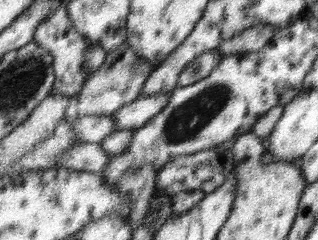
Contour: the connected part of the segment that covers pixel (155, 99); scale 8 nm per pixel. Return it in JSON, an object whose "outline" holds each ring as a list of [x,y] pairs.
{"outline":[[[170,93],[155,94],[150,96],[140,96],[135,102],[128,103],[127,106],[120,107],[111,117],[115,120],[117,130],[137,129],[151,121],[167,105]]]}

